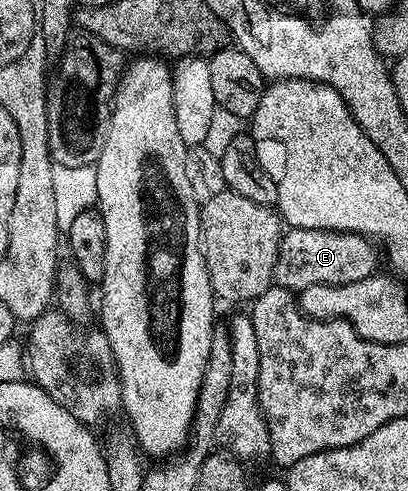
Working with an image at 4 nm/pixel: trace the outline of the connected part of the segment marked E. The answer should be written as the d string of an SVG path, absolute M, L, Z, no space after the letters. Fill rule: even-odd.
M286 228L281 235L281 246L279 247L279 259L277 266L273 272L276 284L280 288L288 289L290 291L300 291L307 287L315 287L319 283L327 283L328 285L342 285L343 283L359 283L359 279L367 279L372 277L374 273L378 272L379 265L377 265L377 257L379 261L379 249L374 242L370 241L368 237L361 237L357 233L340 233L339 231L331 231L330 229L290 229Z

